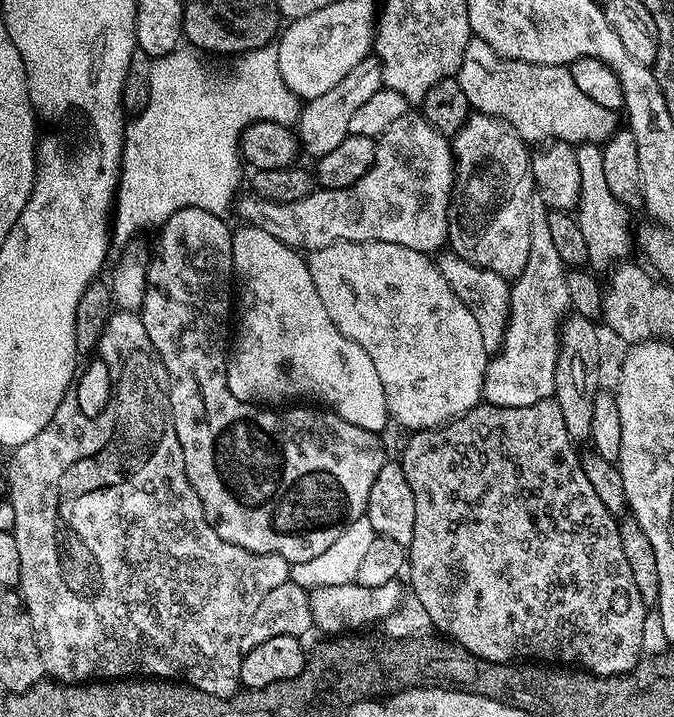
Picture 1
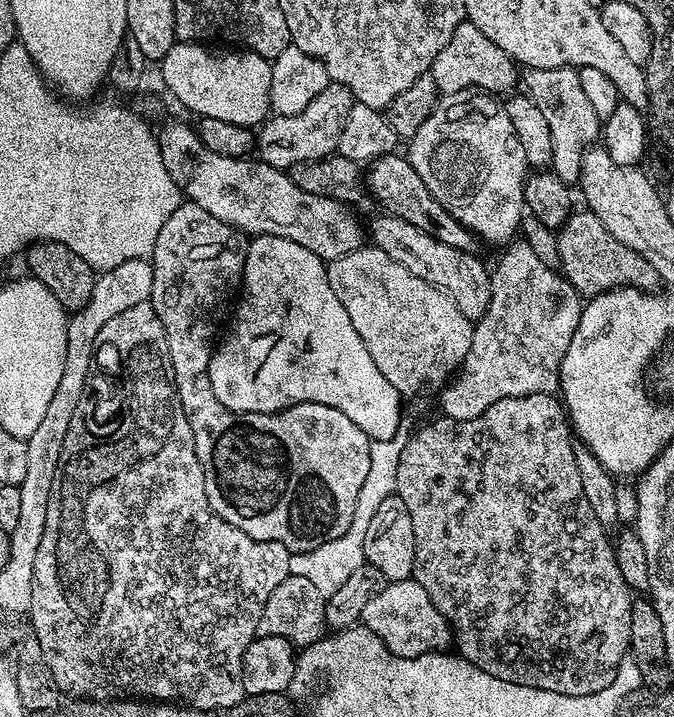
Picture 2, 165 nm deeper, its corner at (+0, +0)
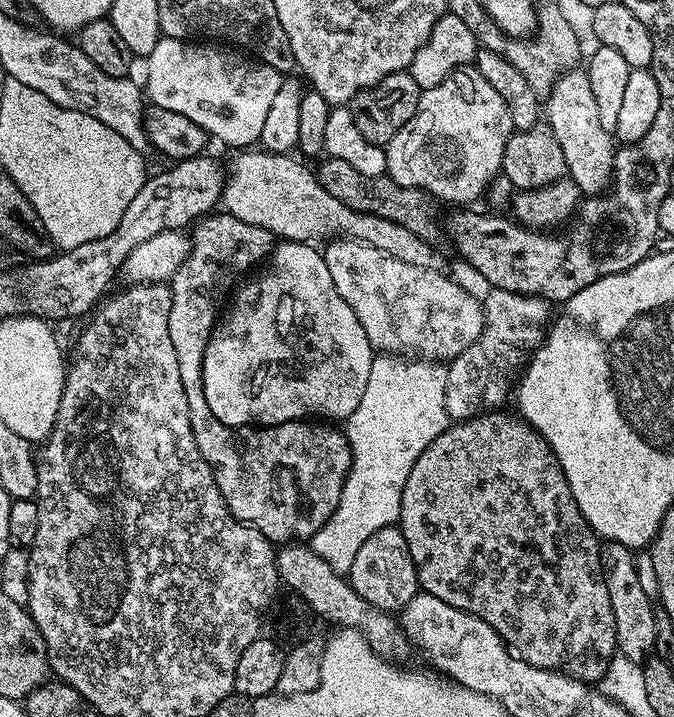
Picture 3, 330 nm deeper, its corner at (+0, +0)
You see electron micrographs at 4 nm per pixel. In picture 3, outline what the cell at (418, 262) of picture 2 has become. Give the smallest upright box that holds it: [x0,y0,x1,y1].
[222,150,437,267]

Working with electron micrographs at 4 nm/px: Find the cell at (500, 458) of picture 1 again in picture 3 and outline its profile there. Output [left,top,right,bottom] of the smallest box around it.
[398,410,617,682]

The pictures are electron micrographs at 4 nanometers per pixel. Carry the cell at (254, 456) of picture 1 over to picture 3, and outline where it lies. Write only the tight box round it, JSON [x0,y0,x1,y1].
[170,210,352,542]

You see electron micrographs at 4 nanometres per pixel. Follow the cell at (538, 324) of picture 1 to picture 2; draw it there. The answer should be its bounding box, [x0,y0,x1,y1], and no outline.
[438,238,583,420]

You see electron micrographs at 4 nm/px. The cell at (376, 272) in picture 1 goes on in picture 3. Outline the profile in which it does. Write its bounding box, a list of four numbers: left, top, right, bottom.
[322,238,484,362]

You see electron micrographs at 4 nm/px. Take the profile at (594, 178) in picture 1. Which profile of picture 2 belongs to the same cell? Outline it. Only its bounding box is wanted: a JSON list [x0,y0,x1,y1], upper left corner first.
[522,68,602,186]

